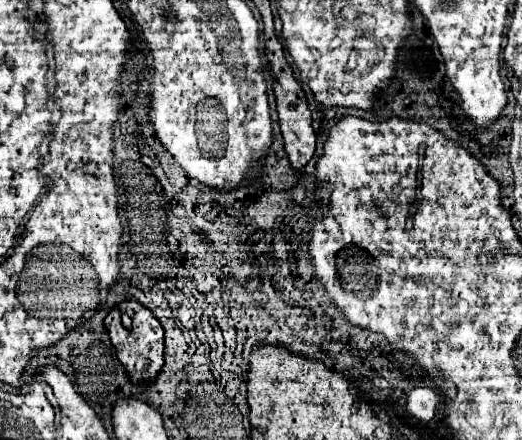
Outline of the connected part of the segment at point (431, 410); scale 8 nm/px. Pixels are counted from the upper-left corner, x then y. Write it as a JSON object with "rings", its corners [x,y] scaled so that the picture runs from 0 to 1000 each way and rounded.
{"rings":[[[795,880],[780,907],[780,934],[799,957],[826,957],[837,925],[845,916],[845,898],[826,880]]]}

